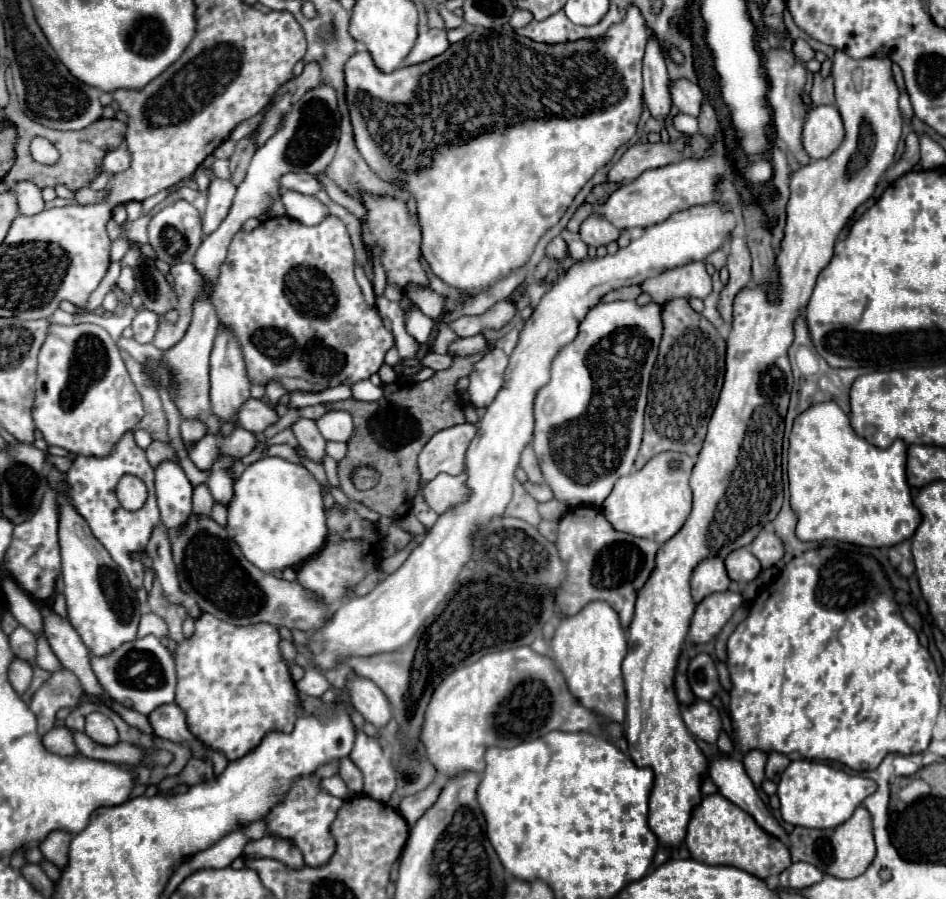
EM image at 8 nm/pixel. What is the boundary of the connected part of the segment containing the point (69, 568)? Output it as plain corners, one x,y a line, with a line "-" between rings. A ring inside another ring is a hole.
60,509
60,551
62,551
62,593
68,605
68,621
82,637
88,651
104,657
118,645
136,639
140,603
124,571
112,561
102,543
90,533
86,521
72,509

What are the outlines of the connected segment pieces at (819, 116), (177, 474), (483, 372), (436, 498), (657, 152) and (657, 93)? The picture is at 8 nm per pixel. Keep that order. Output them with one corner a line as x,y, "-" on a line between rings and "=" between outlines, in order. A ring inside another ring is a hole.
816,105
806,111
802,143
810,159
828,157
844,139
840,113
834,105
=
162,461
154,471
160,521
166,529
178,529
192,513
192,483
176,461
=
500,349
488,351
470,373
470,401
474,407
488,407
504,385
504,371
508,367
508,357
=
466,471
460,475
440,473
424,485
424,499
438,515
454,509
454,505
462,505
466,497
470,497
470,489
466,489
=
682,141
676,143
636,143
632,145
618,163
608,171
610,183
628,183
642,175
646,169
658,169
670,165
678,159
682,151
=
650,39
644,55
644,105
650,115
658,121
666,121
672,109
670,97
670,77
666,71
666,61
656,39

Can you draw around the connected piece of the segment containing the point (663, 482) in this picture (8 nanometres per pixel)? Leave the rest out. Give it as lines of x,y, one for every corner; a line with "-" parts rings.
658,453
652,457
640,471
634,471
626,477
620,477
602,505
604,517
614,525
614,529
630,533
634,537
646,537
656,543
666,543
678,529
682,529
690,509
692,509
692,491
688,479
694,467
694,459
686,453

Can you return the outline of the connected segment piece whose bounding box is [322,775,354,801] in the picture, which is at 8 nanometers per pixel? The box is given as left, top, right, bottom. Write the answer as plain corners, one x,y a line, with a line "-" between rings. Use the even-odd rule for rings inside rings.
334,775
334,777
330,777
330,779
324,779
324,781
322,781
322,789
328,791
330,795
336,795
336,797
344,799
344,801
348,801
348,799
354,797
354,793
350,793
350,789
346,789
346,783
344,783
342,777
338,777
338,775

